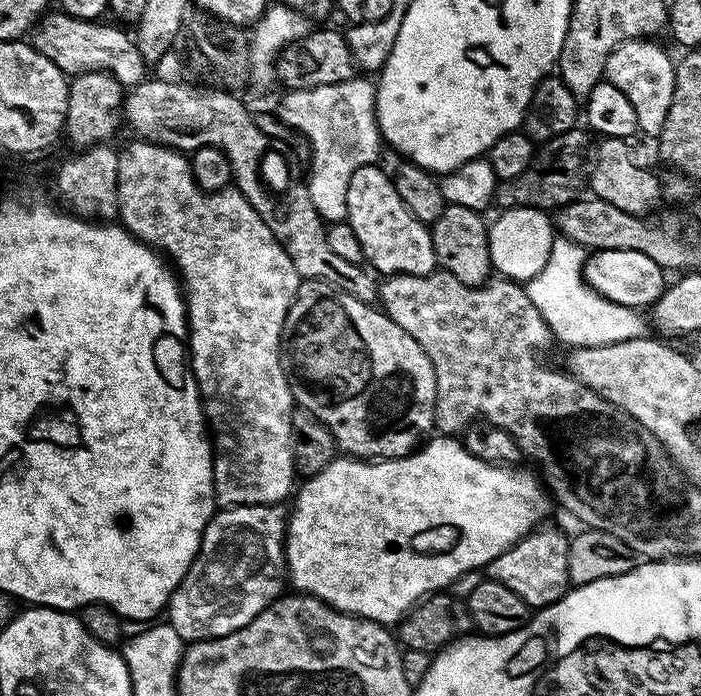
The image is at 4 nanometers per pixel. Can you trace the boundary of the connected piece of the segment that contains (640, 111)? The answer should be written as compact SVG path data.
M637 38L619 44L606 58L603 75L603 79L607 83L618 86L618 90L622 90L622 94L626 94L626 98L630 98L630 106L634 106L637 129L641 133L645 132L646 135L652 136L652 138L659 137L662 126L666 126L670 98L674 98L674 74L676 73L673 57L668 57L656 43L657 41L652 38Z

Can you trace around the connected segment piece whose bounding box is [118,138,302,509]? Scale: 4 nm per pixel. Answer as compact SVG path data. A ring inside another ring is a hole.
M139 138L131 141L118 152L118 206L120 207L119 223L127 228L133 236L147 244L149 248L155 248L161 253L168 252L167 259L174 265L179 279L182 281L184 302L188 313L188 339L186 341L190 349L190 363L192 372L196 376L196 385L200 387L200 399L204 406L204 418L210 429L210 439L214 445L212 458L212 473L214 474L214 490L216 491L216 503L221 509L237 508L247 504L279 505L280 500L287 501L293 495L294 483L297 479L294 458L292 457L292 410L294 401L292 387L288 385L288 379L284 373L284 367L280 361L280 335L286 322L286 314L296 297L296 291L302 277L294 270L294 262L282 250L282 246L274 238L270 226L262 222L262 218L246 202L246 198L235 186L223 188L220 192L204 192L194 182L192 165L185 153L174 149L165 148L163 144L153 144L150 140Z

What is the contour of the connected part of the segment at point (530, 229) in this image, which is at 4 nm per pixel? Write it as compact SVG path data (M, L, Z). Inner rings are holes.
M506 208L499 215L488 229L493 269L505 280L527 282L534 279L542 266L546 266L546 258L550 258L554 239L553 217L547 211L534 208Z

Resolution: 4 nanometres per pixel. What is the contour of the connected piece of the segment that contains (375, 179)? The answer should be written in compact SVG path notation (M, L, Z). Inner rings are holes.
M367 164L354 170L354 178L350 178L350 186L346 190L346 210L346 222L354 230L358 242L362 242L365 261L377 273L384 272L385 277L428 276L437 271L429 225L410 214L406 202L398 198L392 176L384 173L380 166Z

